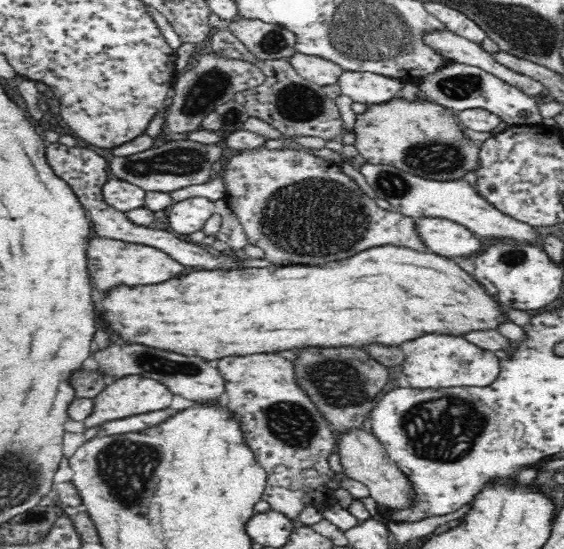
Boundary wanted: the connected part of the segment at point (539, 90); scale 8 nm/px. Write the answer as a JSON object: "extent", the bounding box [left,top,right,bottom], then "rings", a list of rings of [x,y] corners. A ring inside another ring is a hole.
{"extent":[425,31,547,97],"rings":[[[433,31],[425,35],[427,44],[433,48],[439,48],[441,54],[445,54],[451,62],[477,67],[522,89],[527,95],[535,97],[547,93],[547,86],[529,76],[517,73],[500,63],[497,63],[480,44],[465,39],[451,31]]]}

